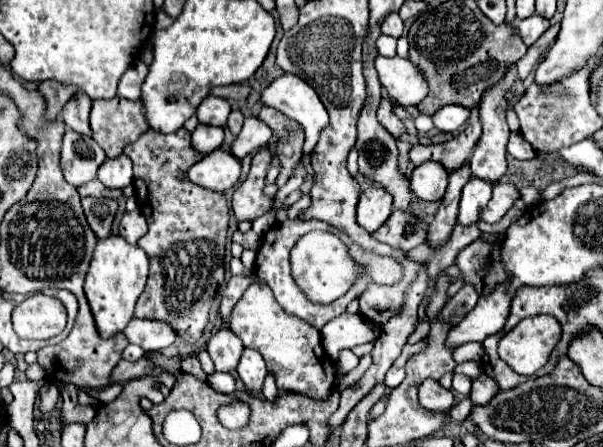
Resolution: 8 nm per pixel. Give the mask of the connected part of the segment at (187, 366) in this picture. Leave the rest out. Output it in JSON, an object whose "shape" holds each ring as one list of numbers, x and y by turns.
{"shape":[[188,356,188,358,184,360,184,368,182,368,182,370,188,372,188,374,192,374,192,376,198,378,198,380,206,380,204,370,200,368,200,362,198,362,194,356]]}

